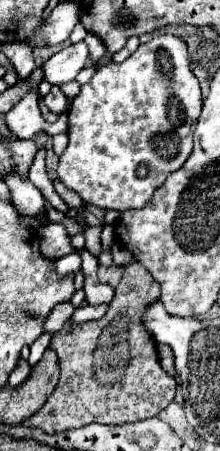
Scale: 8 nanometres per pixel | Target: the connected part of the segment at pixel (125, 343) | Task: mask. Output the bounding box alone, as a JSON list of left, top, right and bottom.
[29,262,177,434]

